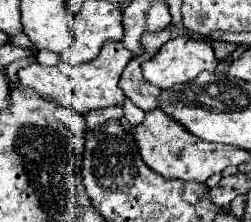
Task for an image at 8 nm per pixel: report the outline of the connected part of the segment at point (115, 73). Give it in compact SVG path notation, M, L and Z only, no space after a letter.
M108 41L94 61L88 61L88 63L82 63L82 65L70 65L66 61L60 61L54 67L32 63L28 67L22 67L18 71L18 77L20 77L22 85L32 87L42 97L46 97L54 103L60 103L64 107L70 107L80 115L86 115L92 109L104 109L104 107L114 107L114 105L124 103L126 95L118 87L118 81L120 81L120 75L122 75L124 67L128 65L128 61L132 57L134 55L122 43Z

